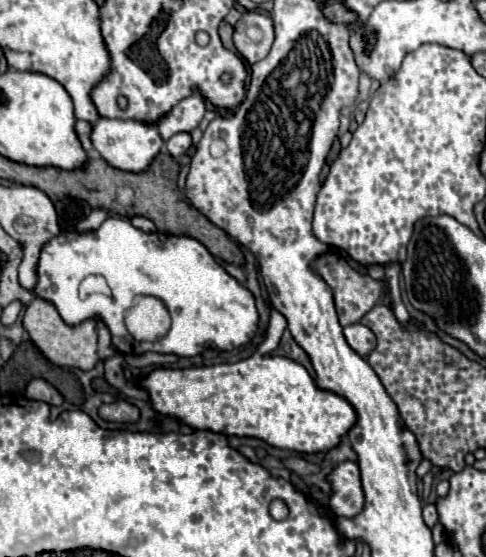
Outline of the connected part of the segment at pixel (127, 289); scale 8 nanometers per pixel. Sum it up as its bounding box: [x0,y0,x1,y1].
[34,216,258,356]

